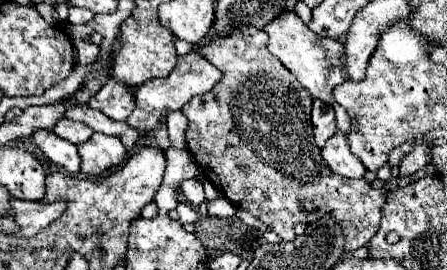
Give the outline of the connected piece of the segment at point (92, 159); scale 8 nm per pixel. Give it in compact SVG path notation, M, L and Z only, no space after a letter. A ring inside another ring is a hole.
M93 134L89 142L83 142L79 146L79 156L81 156L81 172L87 176L101 176L107 170L119 166L127 150L121 144L121 140L105 134Z

